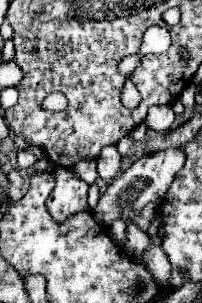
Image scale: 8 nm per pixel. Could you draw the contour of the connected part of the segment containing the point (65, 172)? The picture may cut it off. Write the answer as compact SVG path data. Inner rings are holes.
M57 167L55 169L55 189L51 191L47 199L47 211L51 211L51 217L57 223L63 223L63 219L69 219L71 215L79 211L87 211L87 189L89 185L81 179L77 179L71 169Z

